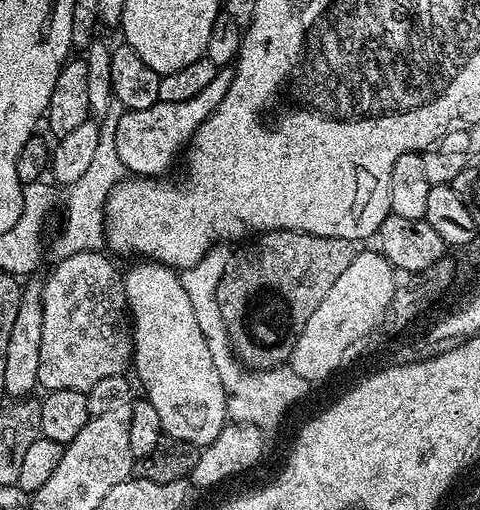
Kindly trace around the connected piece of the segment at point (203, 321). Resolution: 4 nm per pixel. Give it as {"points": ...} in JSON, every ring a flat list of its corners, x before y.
{"points":[[222,244,215,245,214,249,209,250,195,266,189,266,187,270,181,271,180,277,184,284,184,292,188,292,188,301,192,303,196,321,200,324,200,332,204,332,204,341,208,343,208,353,212,355,212,364,216,364,220,384,224,384,229,421,234,424,252,426,263,432,270,432,281,427,278,425,281,424,282,417,285,416,290,406,296,405,309,390,312,390,312,386,311,383,304,380,304,376,296,376,296,372,291,370,289,365,283,364,274,370,252,370,250,367,242,365,242,361,235,356,228,336,228,328,224,324,224,316,220,316,220,304,216,300,216,288,220,288,220,276,224,276,224,268,231,256,231,251,225,250,224,247,225,245]]}

